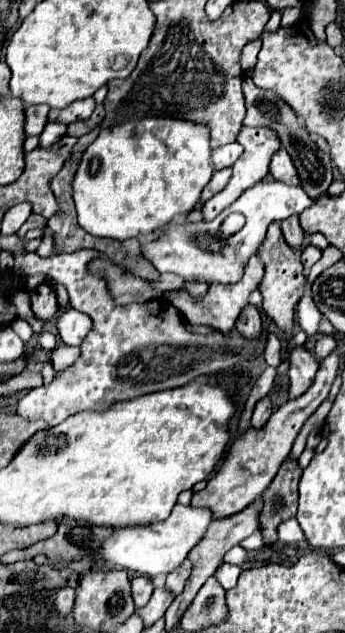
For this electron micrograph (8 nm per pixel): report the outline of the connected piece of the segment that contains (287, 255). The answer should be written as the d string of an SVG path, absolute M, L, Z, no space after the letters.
M272 222L270 228L268 228L268 234L266 234L266 240L264 240L264 244L262 244L260 252L258 252L260 260L266 266L266 274L264 274L264 280L260 284L260 292L264 296L262 310L284 332L288 344L294 338L294 334L292 334L292 328L294 328L294 310L296 310L296 304L300 302L300 298L304 294L304 288L306 288L306 280L304 280L304 274L302 274L302 268L300 268L300 256L302 250L308 244L310 244L309 240L305 237L300 250L288 248L288 244L286 244L286 240L284 240L284 236L280 232L280 222Z

